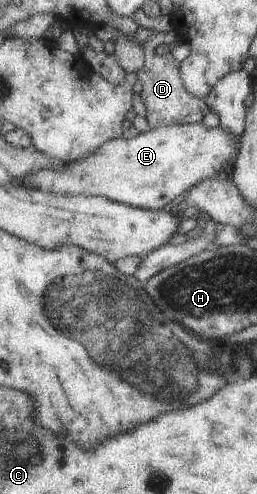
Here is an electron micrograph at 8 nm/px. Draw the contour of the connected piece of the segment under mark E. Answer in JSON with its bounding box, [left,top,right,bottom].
[24,123,241,209]

